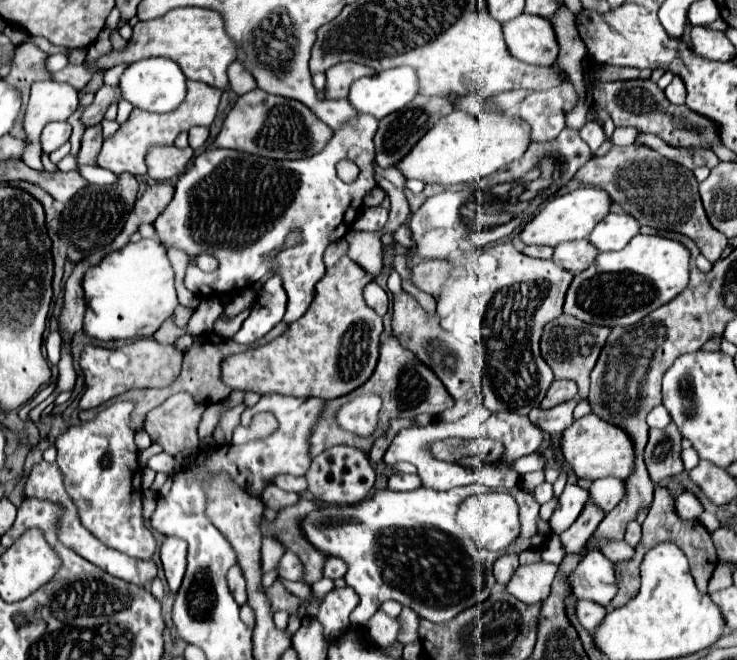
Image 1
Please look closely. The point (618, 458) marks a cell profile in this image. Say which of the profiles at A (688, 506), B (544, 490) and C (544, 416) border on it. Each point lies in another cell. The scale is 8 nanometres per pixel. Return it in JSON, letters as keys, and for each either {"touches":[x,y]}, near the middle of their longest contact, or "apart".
{"A":"apart","B":"apart","C":{"touches":[568,426]}}

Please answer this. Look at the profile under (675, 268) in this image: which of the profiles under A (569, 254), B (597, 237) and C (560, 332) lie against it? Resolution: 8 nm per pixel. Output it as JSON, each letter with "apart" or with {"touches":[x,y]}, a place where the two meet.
{"A":{"touches":[588,266]},"B":{"touches":[619,249]},"C":{"touches":[585,322]}}

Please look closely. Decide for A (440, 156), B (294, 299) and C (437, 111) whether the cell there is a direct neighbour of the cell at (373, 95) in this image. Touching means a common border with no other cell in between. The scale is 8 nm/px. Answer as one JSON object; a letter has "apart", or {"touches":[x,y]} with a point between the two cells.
{"A":"apart","B":{"touches":[367,114]},"C":{"touches":[399,110]}}

